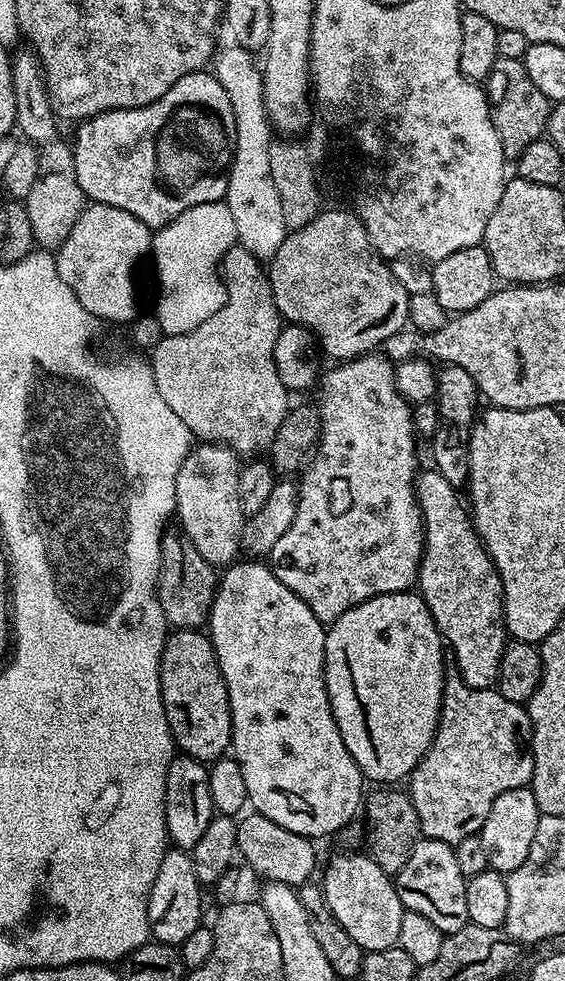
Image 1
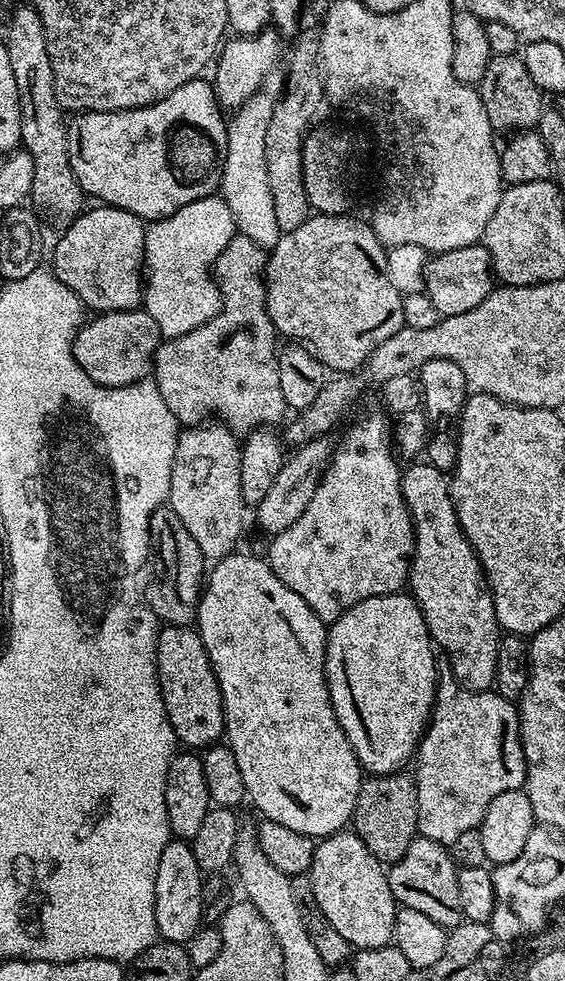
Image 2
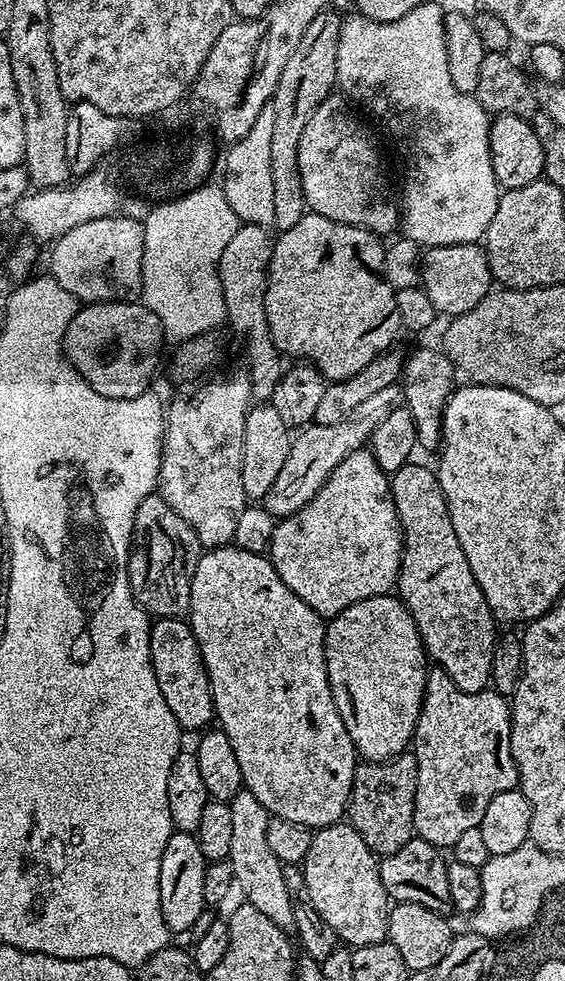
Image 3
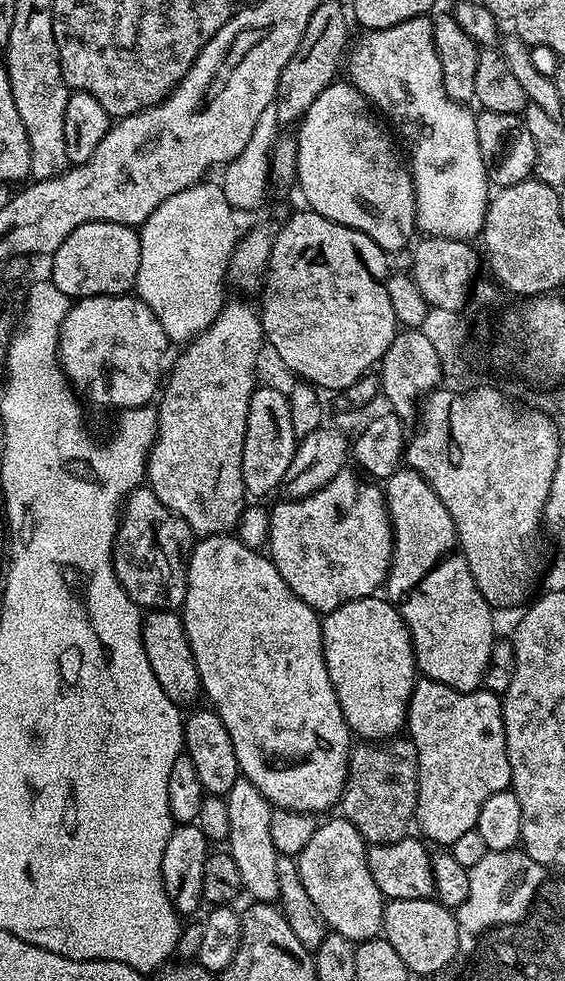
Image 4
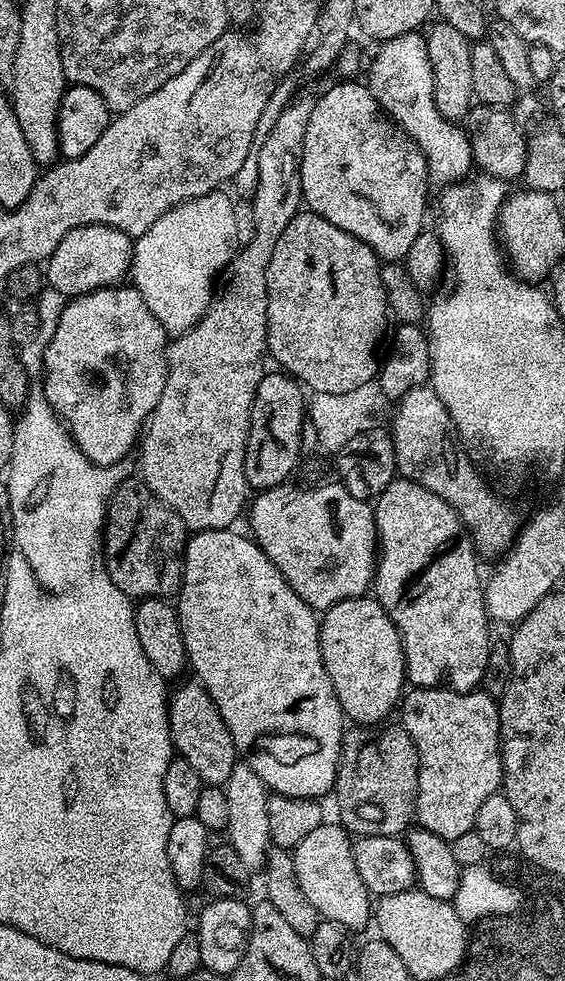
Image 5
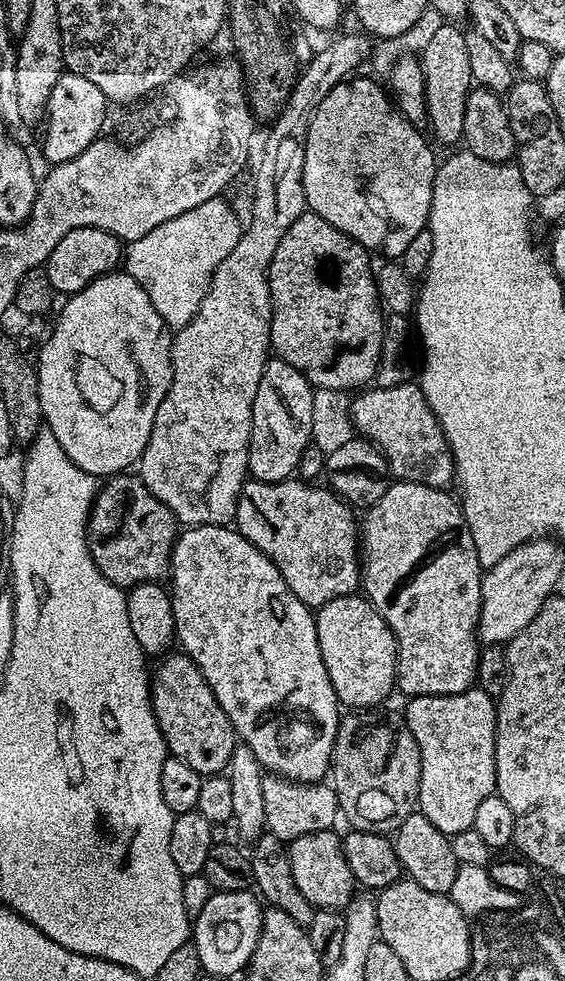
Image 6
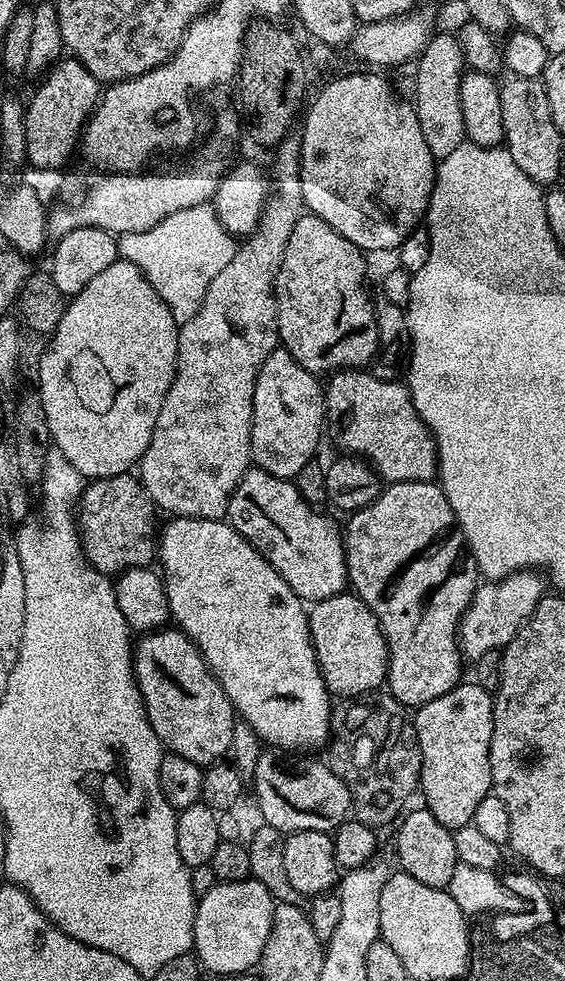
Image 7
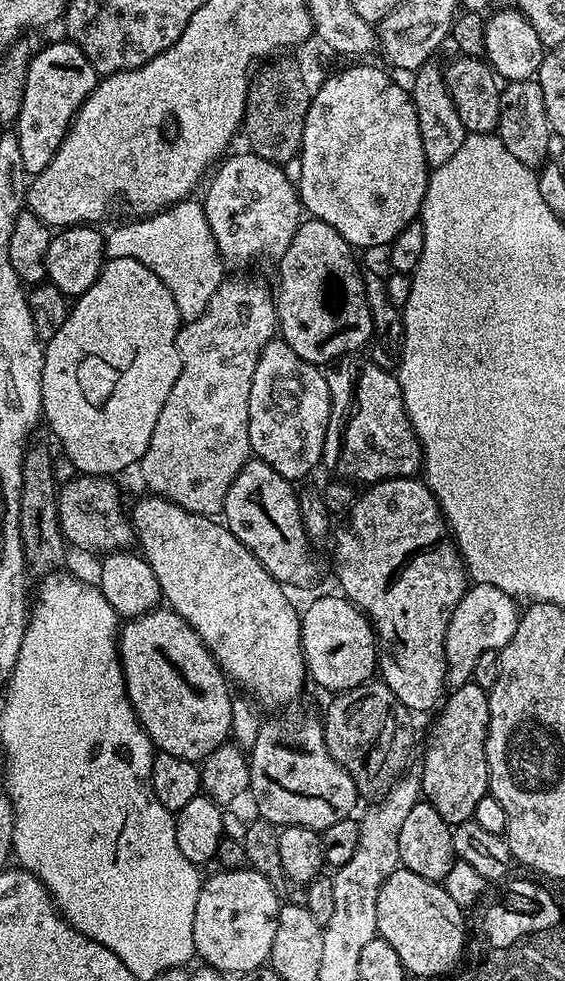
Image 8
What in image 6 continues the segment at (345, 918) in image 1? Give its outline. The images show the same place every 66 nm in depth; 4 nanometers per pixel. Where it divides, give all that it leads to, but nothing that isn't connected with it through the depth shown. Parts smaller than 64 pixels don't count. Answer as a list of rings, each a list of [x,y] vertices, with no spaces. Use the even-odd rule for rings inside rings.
[[[329,830],[302,834],[302,838],[288,844],[290,870],[294,874],[294,882],[317,910],[347,909],[358,892],[356,879],[352,877],[352,871],[346,862],[341,837],[336,837],[334,833],[335,831]]]

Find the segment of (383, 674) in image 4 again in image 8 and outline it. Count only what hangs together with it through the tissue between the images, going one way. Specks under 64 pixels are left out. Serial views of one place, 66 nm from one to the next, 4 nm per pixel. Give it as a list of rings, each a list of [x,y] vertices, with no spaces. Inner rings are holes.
[[[343,595],[320,596],[300,617],[302,650],[308,676],[328,694],[362,686],[378,672],[378,649],[372,621]]]

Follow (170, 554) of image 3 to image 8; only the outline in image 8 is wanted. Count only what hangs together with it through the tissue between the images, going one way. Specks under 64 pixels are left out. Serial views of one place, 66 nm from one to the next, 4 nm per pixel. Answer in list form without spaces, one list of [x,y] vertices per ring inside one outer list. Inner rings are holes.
[[[73,475],[59,485],[58,518],[65,541],[84,552],[123,552],[134,544],[134,533],[129,513],[120,497],[115,479],[106,476]]]

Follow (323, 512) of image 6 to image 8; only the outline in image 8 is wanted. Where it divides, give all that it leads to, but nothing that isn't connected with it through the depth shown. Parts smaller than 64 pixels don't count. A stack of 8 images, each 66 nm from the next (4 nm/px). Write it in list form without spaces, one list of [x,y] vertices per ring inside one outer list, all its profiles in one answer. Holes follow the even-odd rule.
[[[249,459],[226,494],[222,520],[271,576],[285,586],[304,588],[316,576],[316,560],[312,557],[313,541],[304,532],[300,497],[292,488],[293,481],[284,480],[278,470],[261,460]]]

